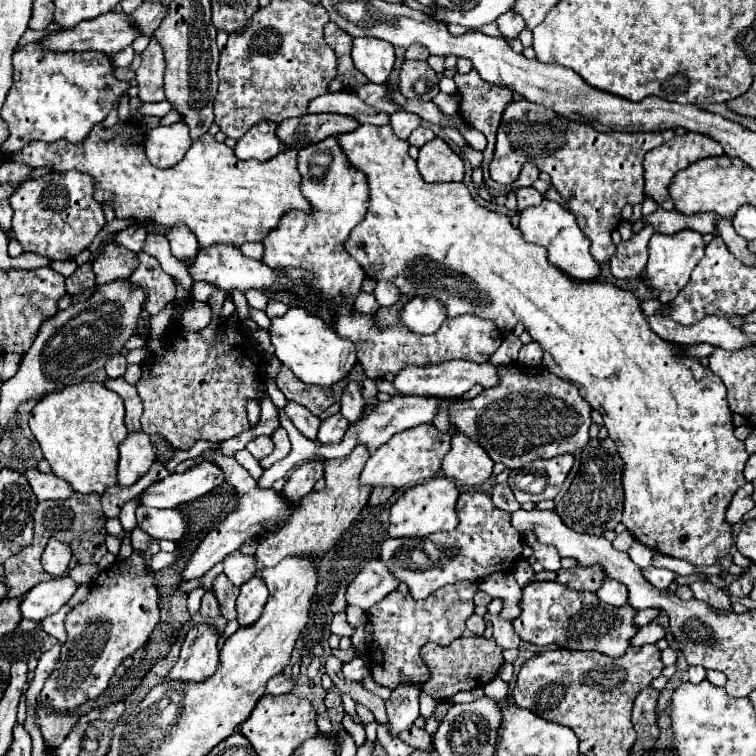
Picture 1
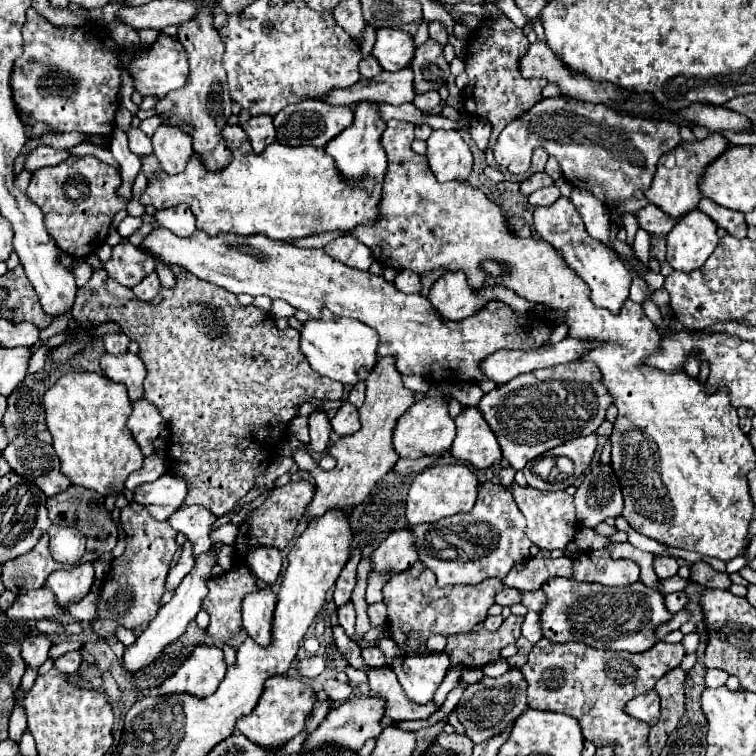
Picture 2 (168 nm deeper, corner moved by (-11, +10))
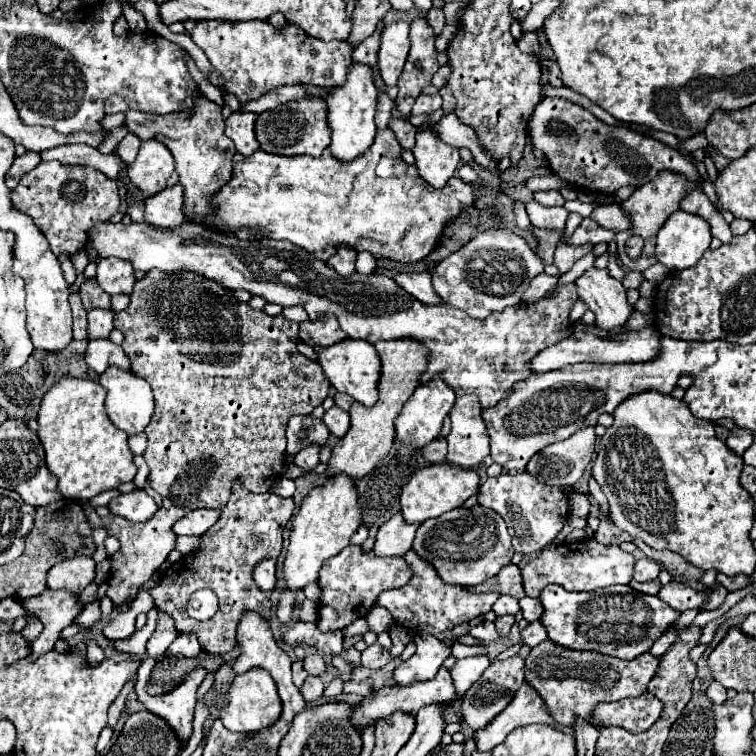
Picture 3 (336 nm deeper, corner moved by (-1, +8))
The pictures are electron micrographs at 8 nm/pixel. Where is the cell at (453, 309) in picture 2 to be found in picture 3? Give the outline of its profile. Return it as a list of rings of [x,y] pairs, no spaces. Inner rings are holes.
[[[490,228],[474,236],[458,252],[444,258],[432,270],[432,284],[446,304],[466,310],[474,318],[486,318],[492,312],[516,306],[532,278],[540,272],[544,272],[544,264],[524,238],[506,228]]]

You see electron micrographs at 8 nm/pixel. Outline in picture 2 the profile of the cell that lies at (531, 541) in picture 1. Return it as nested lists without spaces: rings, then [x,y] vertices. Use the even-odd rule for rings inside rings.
[[[514,484],[510,488],[520,512],[526,518],[526,532],[528,538],[540,546],[542,550],[564,550],[566,544],[574,538],[576,530],[578,530],[578,522],[576,522],[576,512],[574,512],[574,504],[572,504],[572,496],[568,496],[566,492],[558,490],[558,492],[542,492],[542,490],[534,490],[534,488],[520,488],[518,484]]]

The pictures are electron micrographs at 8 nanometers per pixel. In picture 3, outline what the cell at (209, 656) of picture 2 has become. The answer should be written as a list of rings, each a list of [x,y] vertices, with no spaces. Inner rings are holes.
[[[196,666],[190,674],[186,674],[184,682],[178,684],[172,692],[164,696],[150,696],[144,684],[136,684],[136,694],[140,702],[156,716],[166,720],[166,724],[174,730],[180,740],[180,748],[186,748],[188,738],[192,736],[192,718],[196,706],[196,690],[200,682],[206,678],[206,670]]]

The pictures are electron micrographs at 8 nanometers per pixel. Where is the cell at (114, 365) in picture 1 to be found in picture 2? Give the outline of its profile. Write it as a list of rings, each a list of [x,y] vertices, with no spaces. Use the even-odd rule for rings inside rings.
[[[106,334],[104,336],[104,348],[108,354],[124,354],[128,352],[128,344],[130,344],[130,338],[126,334]]]

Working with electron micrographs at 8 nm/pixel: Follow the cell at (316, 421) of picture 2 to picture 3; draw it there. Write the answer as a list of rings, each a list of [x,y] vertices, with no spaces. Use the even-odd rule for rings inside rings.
[[[310,444],[310,446],[306,446],[304,450],[300,450],[300,454],[296,454],[296,458],[294,458],[294,464],[302,470],[302,472],[310,472],[310,470],[314,470],[316,466],[318,466],[318,452],[320,452],[320,446],[316,446],[316,444]]]

